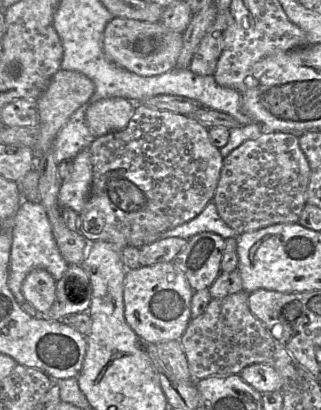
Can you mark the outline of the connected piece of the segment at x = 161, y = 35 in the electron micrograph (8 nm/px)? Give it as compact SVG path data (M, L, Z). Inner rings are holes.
M113 17L106 24L103 33L103 50L106 56L119 67L140 76L160 75L174 69L182 45L182 34L168 29L160 21L152 23ZM143 38L154 40L154 50L149 54L141 54L134 50L136 41Z

